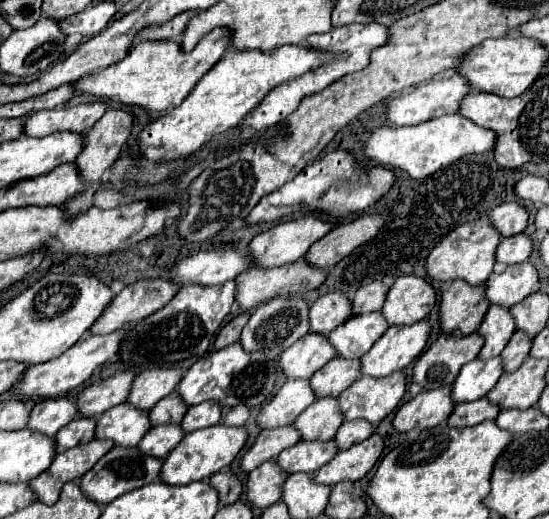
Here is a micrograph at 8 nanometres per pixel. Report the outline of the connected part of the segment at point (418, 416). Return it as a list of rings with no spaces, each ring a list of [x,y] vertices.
[[[443,385],[431,391],[421,391],[417,397],[407,401],[395,415],[395,429],[399,433],[411,429],[431,429],[449,419],[455,409],[451,397],[451,385]]]

